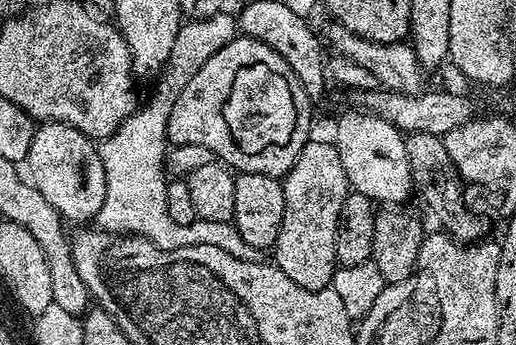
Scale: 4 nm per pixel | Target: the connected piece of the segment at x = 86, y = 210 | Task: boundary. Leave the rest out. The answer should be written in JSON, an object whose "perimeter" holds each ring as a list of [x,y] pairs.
{"perimeter":[[[44,122],[37,127],[26,172],[42,198],[46,198],[65,221],[95,221],[98,210],[102,210],[102,202],[106,202],[106,174],[100,149],[89,136],[69,124]]]}

